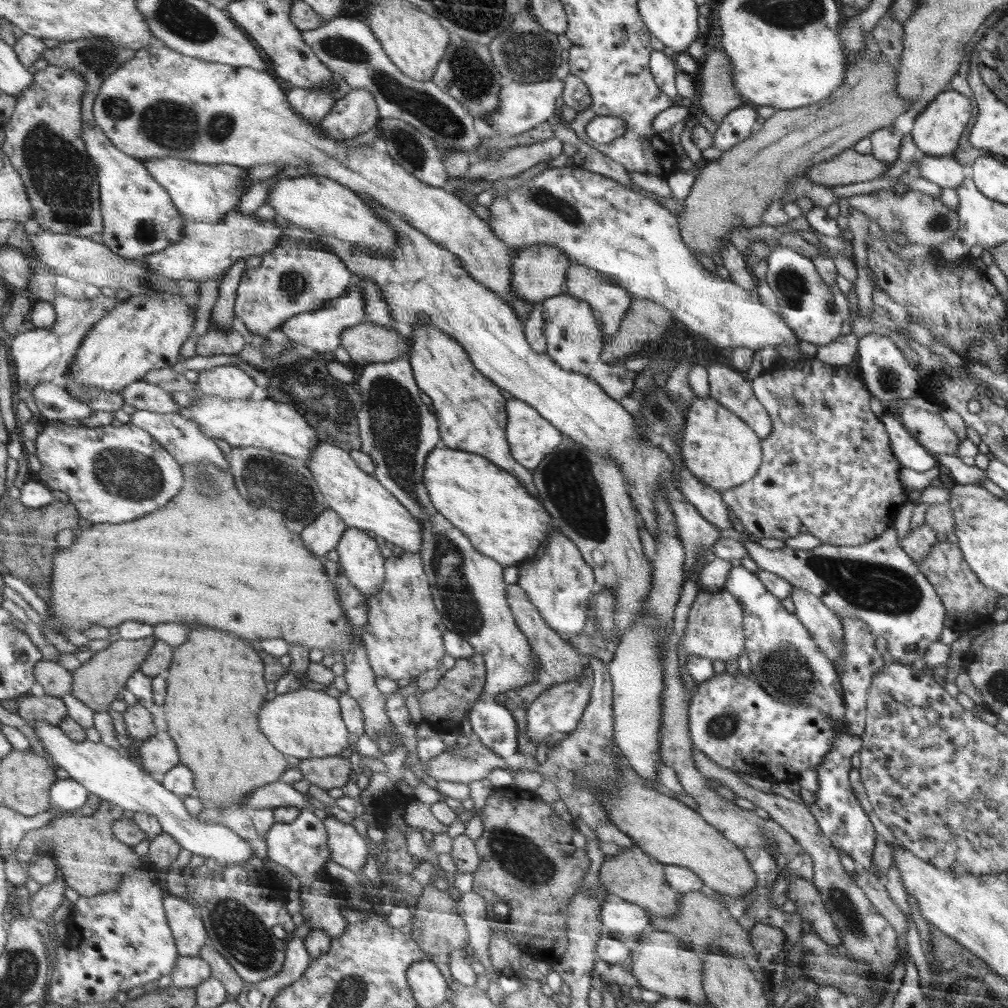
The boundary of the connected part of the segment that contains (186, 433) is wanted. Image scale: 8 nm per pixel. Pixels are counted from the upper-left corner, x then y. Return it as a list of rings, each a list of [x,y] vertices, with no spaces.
[[[140,410],[131,416],[131,423],[144,428],[152,433],[174,456],[181,462],[183,468],[186,465],[200,465],[206,461],[212,461],[217,467],[230,471],[230,463],[226,460],[226,454],[216,444],[216,440],[202,431],[200,424],[191,418],[186,418],[178,413],[152,412],[151,410]]]

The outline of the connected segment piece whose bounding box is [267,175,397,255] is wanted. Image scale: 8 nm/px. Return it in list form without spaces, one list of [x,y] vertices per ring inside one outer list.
[[[303,175],[278,180],[268,192],[267,204],[274,209],[275,217],[307,229],[311,234],[334,236],[383,255],[391,254],[397,247],[395,232],[380,219],[380,214],[374,213],[352,189],[326,176]]]

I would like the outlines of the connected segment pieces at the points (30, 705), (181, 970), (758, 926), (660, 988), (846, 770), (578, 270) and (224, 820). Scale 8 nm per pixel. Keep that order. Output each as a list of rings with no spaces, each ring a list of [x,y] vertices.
[[[29,695],[19,699],[19,714],[32,726],[38,721],[48,721],[59,726],[69,716],[69,709],[62,697]]]
[[[181,955],[171,976],[176,986],[197,988],[205,980],[214,977],[214,973],[211,964],[200,955]]]
[[[756,922],[749,935],[755,951],[758,951],[759,963],[773,967],[778,952],[784,948],[785,934],[775,926]]]
[[[644,931],[639,938],[640,953],[638,957],[631,956],[631,965],[634,976],[638,979],[640,987],[646,990],[658,992],[660,995],[668,998],[676,998],[682,1001],[693,1002],[694,1004],[707,1004],[708,998],[703,984],[703,962],[702,958],[694,952],[693,949],[681,940],[681,937],[672,935],[666,931]]]
[[[841,728],[835,729],[837,736],[835,736],[835,743],[831,746],[831,752],[826,755],[825,760],[822,760],[822,765],[818,769],[814,769],[817,772],[819,785],[815,792],[816,801],[809,806],[809,809],[819,824],[823,835],[829,838],[837,849],[848,854],[855,864],[859,864],[862,868],[876,874],[873,859],[878,835],[868,818],[868,813],[854,796],[855,782],[849,778],[850,770],[853,768],[851,758],[861,750],[861,737],[846,736],[841,732]]]
[[[572,264],[568,271],[568,280],[566,280],[566,294],[583,299],[591,306],[597,327],[601,330],[601,335],[604,338],[604,336],[617,334],[625,315],[630,311],[632,300],[630,300],[630,294],[626,292],[626,289],[612,284],[608,280],[608,276],[604,276],[602,273],[599,270],[588,268],[586,265]]]
[[[244,806],[230,807],[227,809],[212,809],[206,807],[199,816],[202,822],[225,824],[235,830],[240,836],[244,836],[246,842],[252,847],[255,856],[267,860],[266,841],[256,832],[251,813]]]

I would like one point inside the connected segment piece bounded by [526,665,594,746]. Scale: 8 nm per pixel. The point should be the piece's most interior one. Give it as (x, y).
(558, 709)

